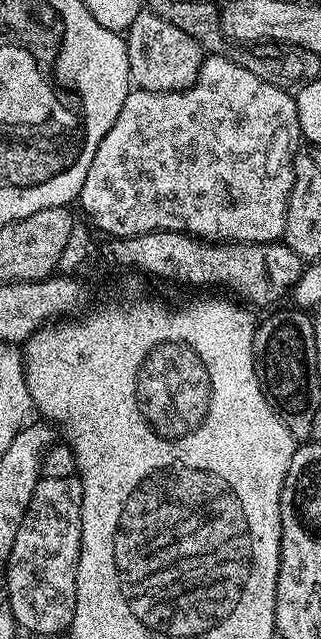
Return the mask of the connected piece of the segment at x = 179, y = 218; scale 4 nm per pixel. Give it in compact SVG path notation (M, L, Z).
M223 52L208 53L203 59L197 80L188 90L174 90L166 94L135 88L125 96L125 104L121 104L121 112L117 112L117 120L113 120L113 128L109 128L109 132L105 132L105 140L97 144L93 164L89 164L89 172L85 172L85 184L81 184L81 192L77 199L77 206L87 213L86 221L98 233L100 230L101 233L107 234L103 236L132 238L138 234L172 230L221 243L277 242L282 239L287 219L287 205L295 179L295 160L301 150L297 104L288 91L261 80L261 76L253 76L253 72L249 72L246 64L242 61L234 62L225 55L226 53Z

